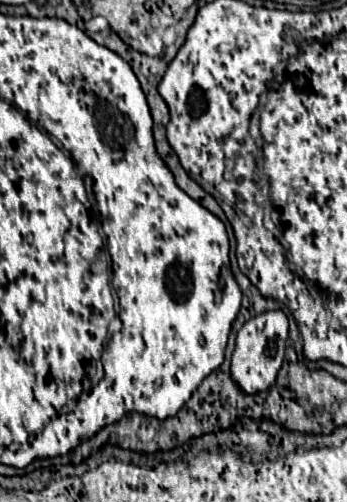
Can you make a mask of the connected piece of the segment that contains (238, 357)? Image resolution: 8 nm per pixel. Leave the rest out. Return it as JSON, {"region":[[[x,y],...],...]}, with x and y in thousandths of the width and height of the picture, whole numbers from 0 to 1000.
{"region":[[[769,620],[718,635],[683,663],[677,695],[666,707],[666,755],[712,787],[741,787],[741,779],[769,779],[798,755],[798,739],[816,727],[827,683],[827,631],[816,620]]]}

